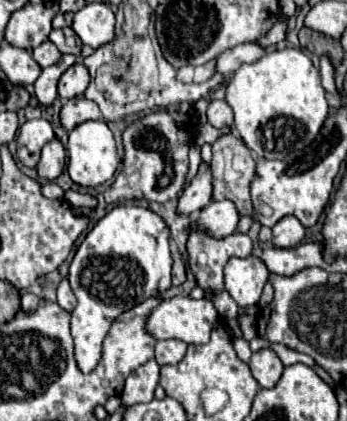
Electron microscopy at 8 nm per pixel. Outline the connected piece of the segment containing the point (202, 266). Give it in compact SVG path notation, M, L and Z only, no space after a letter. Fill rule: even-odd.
M190 225L190 235L188 235L186 249L188 249L188 255L190 255L190 257L188 257L188 265L190 265L190 269L192 269L192 273L194 273L196 281L198 281L198 285L200 285L202 289L214 291L212 301L214 301L214 305L216 305L220 317L224 317L224 319L238 319L238 322L242 325L244 337L246 337L248 341L254 339L254 337L257 336L256 327L254 327L254 323L257 323L257 320L254 319L253 316L240 315L238 313L236 301L224 291L224 275L222 275L224 265L226 265L226 261L228 261L230 257L248 257L248 255L252 253L252 239L250 239L248 235L244 235L244 233L232 233L232 235L224 237L224 239L214 239L214 237L202 233L200 229L196 229L194 225Z

